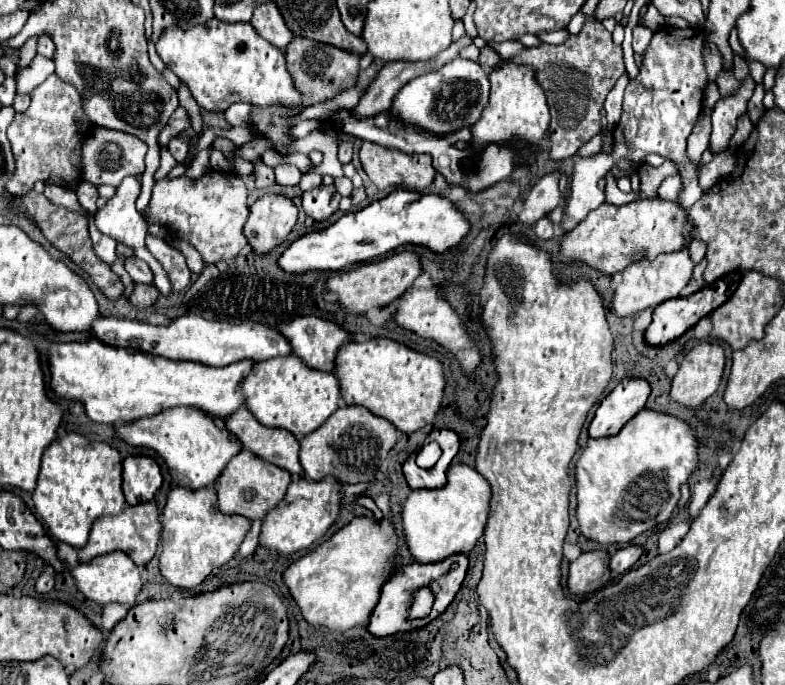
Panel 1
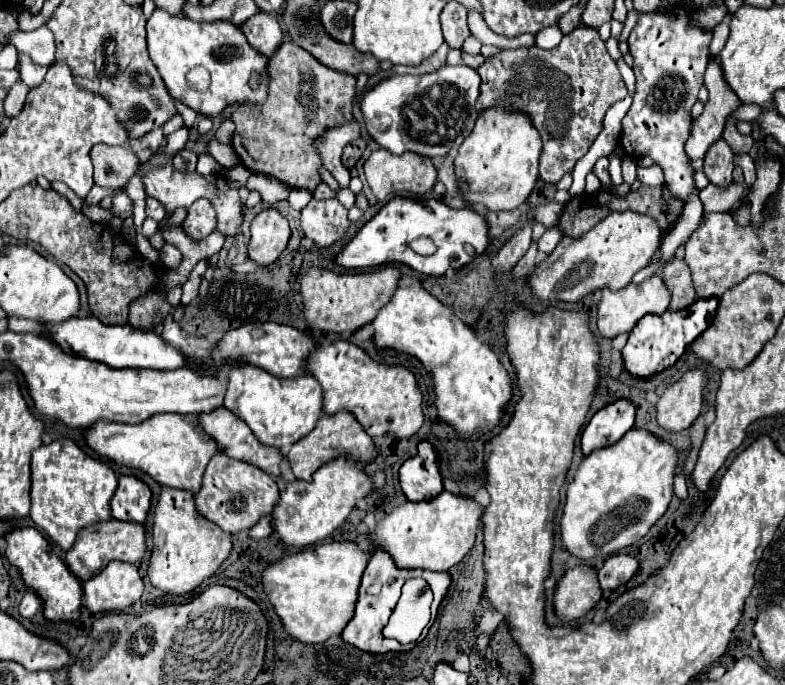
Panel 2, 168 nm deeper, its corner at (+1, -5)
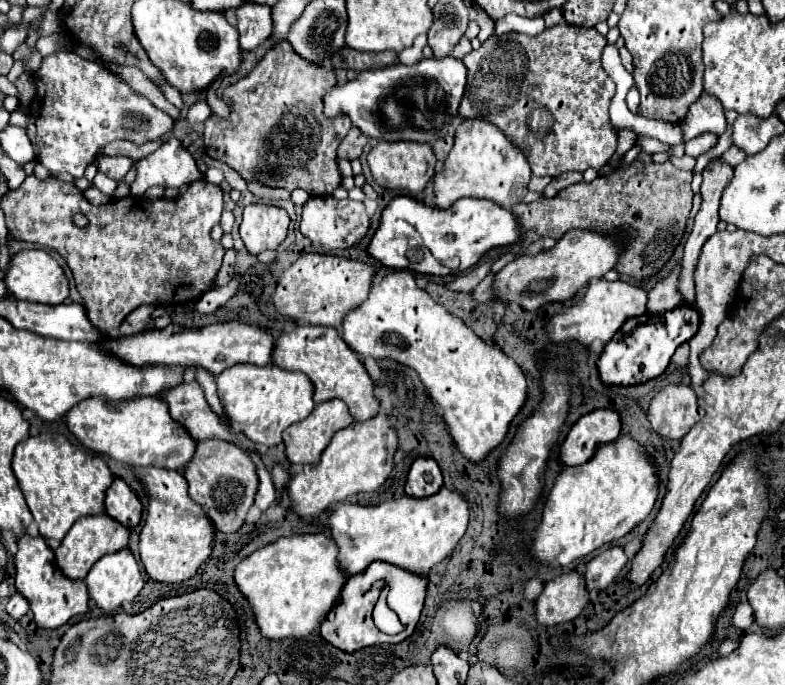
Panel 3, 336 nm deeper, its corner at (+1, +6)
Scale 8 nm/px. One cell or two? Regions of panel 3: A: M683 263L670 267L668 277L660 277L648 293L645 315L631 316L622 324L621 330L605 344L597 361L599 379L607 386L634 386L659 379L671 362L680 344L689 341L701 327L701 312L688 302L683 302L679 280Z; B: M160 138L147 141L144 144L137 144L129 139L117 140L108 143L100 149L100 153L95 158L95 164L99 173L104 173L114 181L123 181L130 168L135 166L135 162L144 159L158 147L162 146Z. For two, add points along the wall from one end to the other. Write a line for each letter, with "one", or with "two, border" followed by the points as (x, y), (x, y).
A: two, border (682, 302), (669, 310), (647, 312)
B: two, border (100, 153), (124, 155), (135, 161)

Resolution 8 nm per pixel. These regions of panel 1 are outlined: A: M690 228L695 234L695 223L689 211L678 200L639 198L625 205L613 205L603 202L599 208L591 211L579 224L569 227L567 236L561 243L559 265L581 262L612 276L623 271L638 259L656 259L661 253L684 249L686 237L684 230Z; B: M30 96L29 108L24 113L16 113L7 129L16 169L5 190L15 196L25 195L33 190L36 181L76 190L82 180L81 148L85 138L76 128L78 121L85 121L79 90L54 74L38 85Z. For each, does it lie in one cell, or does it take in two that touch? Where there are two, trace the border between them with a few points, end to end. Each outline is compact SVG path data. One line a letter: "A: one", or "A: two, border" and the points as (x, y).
A: one
B: one

